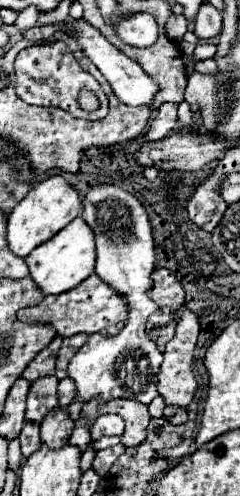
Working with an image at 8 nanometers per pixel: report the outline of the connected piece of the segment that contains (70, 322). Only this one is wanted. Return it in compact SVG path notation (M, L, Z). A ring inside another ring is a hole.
M93 274L89 276L89 280L85 280L85 284L73 288L73 292L63 292L61 296L45 296L41 304L33 308L23 308L21 312L17 312L17 316L21 322L29 322L29 324L51 324L61 338L79 332L85 334L99 332L105 336L115 336L125 326L127 304L121 296L113 292L111 286L103 284L103 280L97 274Z

